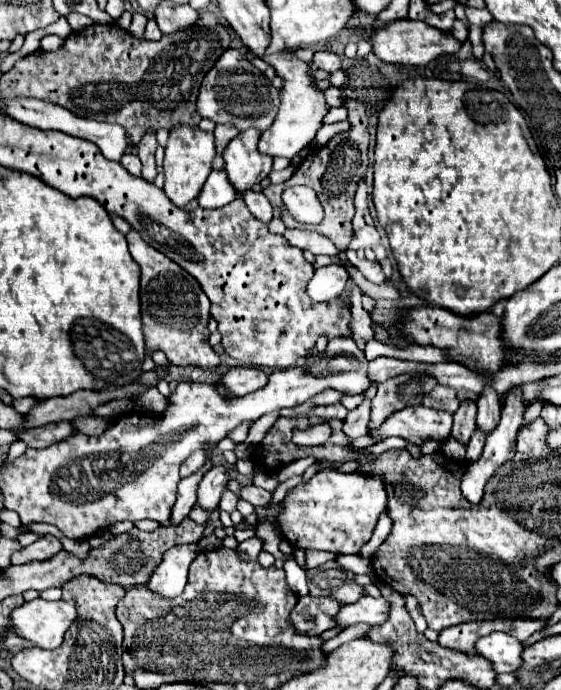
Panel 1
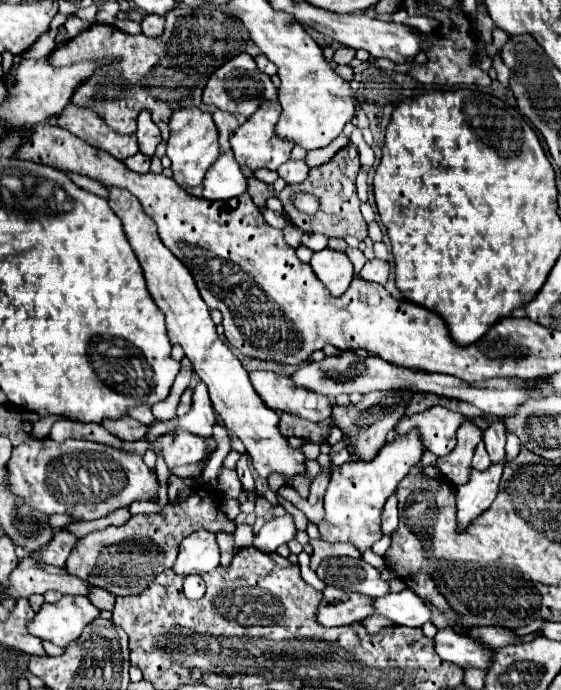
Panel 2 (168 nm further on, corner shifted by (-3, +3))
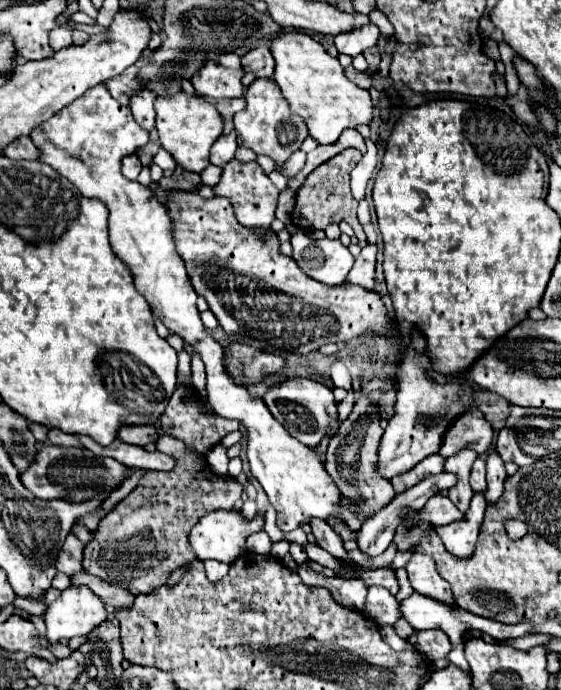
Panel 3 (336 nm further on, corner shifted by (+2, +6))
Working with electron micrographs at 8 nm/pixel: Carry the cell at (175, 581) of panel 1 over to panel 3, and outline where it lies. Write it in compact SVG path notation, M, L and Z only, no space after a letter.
M219 510L219 512L211 512L207 516L203 516L191 530L189 534L189 548L195 552L197 560L205 562L209 558L219 560L219 562L227 562L231 564L231 560L235 560L235 556L239 556L241 552L245 552L245 540L251 532L259 532L263 528L263 516L255 516L251 522L245 522L241 518L241 514L237 510Z

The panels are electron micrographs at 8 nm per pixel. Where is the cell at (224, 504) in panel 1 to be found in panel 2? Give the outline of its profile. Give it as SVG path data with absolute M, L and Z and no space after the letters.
M226 467L220 469L218 473L218 493L224 497L224 499L238 499L238 495L242 493L242 483L236 475L236 471L230 471Z

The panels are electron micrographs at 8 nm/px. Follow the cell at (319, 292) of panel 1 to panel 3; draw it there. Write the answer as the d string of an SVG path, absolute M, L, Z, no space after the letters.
M287 224L287 228L291 232L293 260L307 276L327 286L345 282L355 258L339 240L311 240L293 224Z

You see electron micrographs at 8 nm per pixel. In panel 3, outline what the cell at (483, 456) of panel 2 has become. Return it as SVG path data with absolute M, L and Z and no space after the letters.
M477 456L477 460L473 462L473 468L471 468L471 488L475 492L481 492L485 490L485 460L481 456Z

